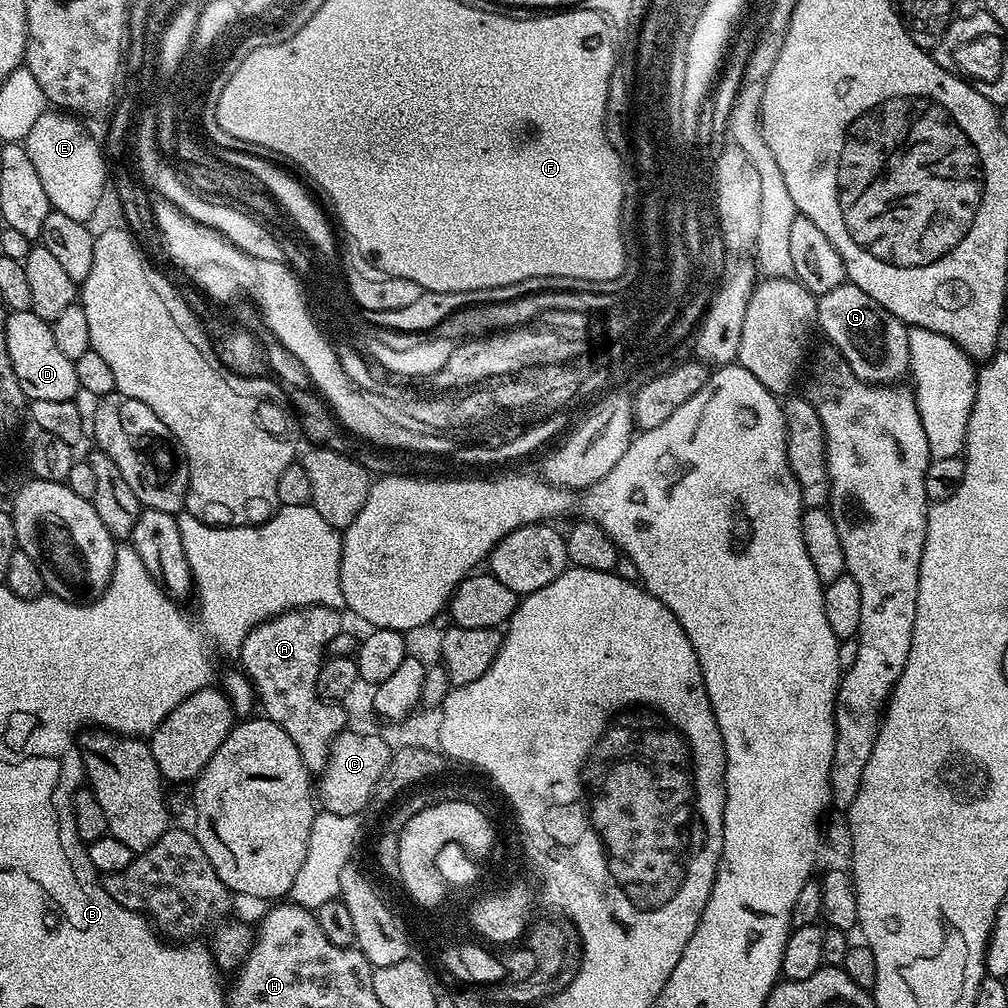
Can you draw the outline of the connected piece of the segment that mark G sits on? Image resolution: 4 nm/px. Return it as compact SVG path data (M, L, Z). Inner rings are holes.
M845 282L834 290L819 293L816 302L816 324L824 331L827 343L842 354L860 380L868 384L895 385L909 375L909 325L902 323L890 310L883 308L857 284Z

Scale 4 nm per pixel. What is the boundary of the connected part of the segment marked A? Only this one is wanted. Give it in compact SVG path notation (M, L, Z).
M321 604L294 608L257 624L238 649L244 663L242 671L256 689L263 715L290 734L290 742L298 746L298 754L302 754L302 762L312 774L323 772L336 735L349 727L345 705L322 700L316 689L318 670L326 659L330 638L342 630L340 615L337 609Z

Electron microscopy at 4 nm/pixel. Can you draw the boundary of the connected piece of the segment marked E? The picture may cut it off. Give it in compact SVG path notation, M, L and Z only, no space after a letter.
M45 110L22 143L30 154L30 162L34 162L34 170L38 170L38 178L42 178L46 198L53 209L75 220L88 222L104 196L104 183L109 183L110 168L108 170L104 165L106 156L101 145L96 145L95 138L79 122L75 115Z

